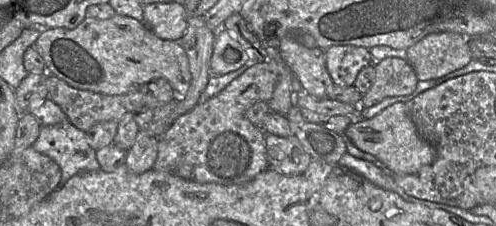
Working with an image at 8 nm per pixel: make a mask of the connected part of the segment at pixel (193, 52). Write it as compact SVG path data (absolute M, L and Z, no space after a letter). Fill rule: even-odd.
M202 16L188 19L188 27L180 39L189 62L191 81L187 93L180 96L176 111L181 116L201 101L211 75L210 63L216 32L209 29Z

